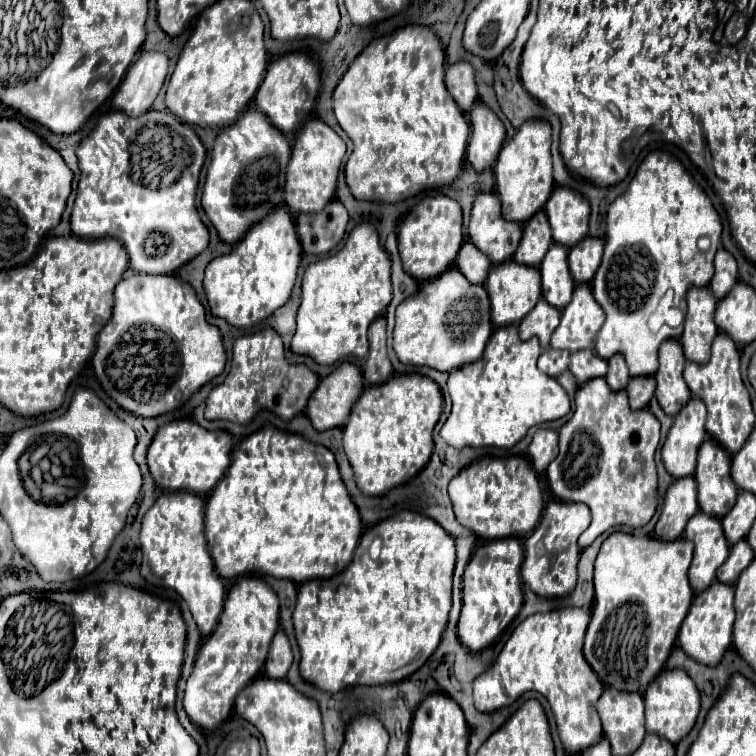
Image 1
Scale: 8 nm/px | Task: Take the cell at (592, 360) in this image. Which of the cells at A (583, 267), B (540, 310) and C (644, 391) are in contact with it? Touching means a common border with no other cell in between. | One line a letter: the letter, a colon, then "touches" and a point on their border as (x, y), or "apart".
A: apart
B: apart
C: apart

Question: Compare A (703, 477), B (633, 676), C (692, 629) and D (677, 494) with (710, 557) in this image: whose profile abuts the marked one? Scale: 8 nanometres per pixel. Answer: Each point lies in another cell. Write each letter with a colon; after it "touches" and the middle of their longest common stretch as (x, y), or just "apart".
A: touches (708, 515)
B: touches (690, 566)
C: touches (707, 588)
D: touches (687, 523)

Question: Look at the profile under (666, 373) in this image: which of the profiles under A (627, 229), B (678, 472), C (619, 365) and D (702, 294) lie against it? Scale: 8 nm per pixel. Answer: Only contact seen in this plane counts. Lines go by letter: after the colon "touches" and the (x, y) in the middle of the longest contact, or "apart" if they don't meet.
A: touches (658, 352)
B: touches (683, 406)
C: apart
D: touches (682, 350)

